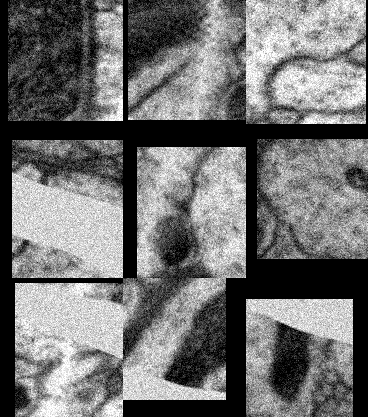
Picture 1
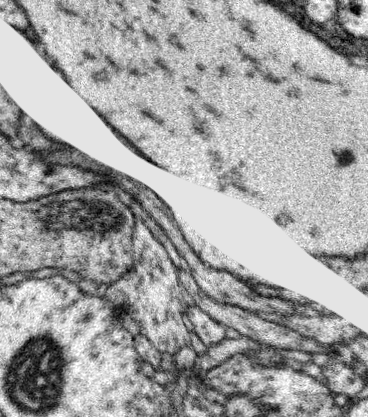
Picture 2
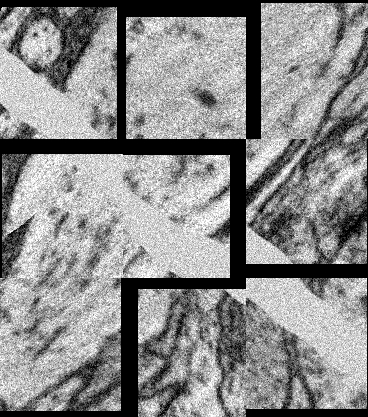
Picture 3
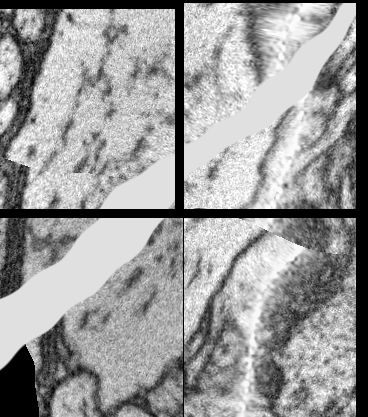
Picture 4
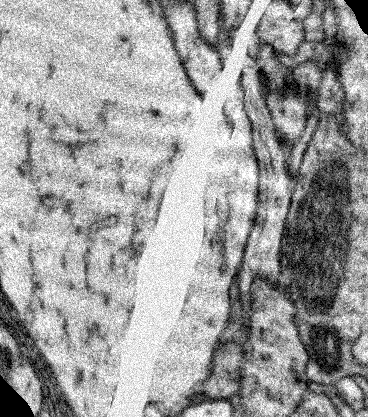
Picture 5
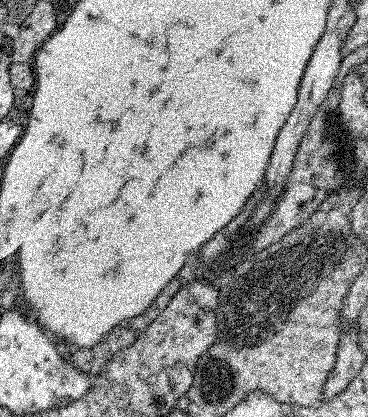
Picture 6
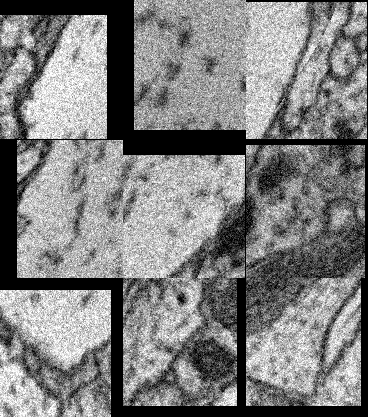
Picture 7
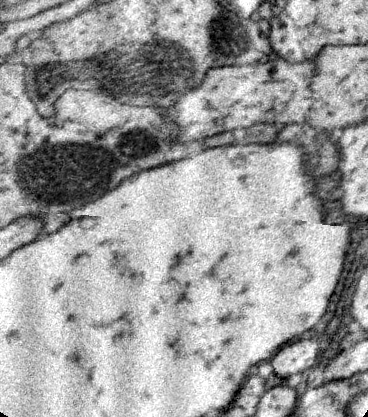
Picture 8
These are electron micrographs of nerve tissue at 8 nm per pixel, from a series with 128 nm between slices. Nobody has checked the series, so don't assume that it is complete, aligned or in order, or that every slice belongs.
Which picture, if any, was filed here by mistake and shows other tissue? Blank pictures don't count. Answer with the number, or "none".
1

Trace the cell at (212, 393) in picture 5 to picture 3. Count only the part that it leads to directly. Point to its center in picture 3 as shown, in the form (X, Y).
(146, 366)

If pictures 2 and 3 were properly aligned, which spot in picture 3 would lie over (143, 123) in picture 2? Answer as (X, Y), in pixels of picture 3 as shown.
(151, 266)

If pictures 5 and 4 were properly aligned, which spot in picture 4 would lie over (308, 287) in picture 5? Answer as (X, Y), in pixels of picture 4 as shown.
(280, 310)

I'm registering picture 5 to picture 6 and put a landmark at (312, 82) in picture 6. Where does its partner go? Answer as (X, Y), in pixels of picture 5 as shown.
(198, 62)

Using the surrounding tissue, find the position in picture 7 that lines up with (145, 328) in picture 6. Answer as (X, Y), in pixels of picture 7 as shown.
(104, 370)

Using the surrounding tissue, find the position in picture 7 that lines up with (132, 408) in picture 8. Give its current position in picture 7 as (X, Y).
(83, 51)

